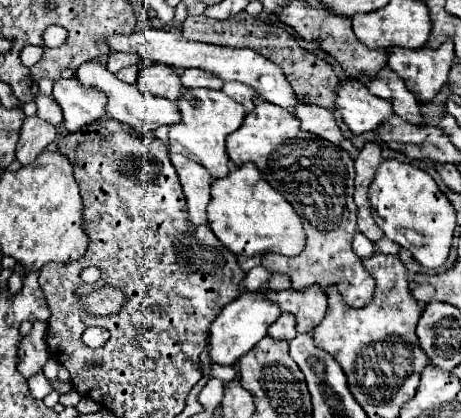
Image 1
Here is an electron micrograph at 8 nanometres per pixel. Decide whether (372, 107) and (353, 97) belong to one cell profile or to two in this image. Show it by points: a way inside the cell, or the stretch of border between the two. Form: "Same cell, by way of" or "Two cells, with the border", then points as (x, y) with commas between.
Same cell, by way of (363, 108)

